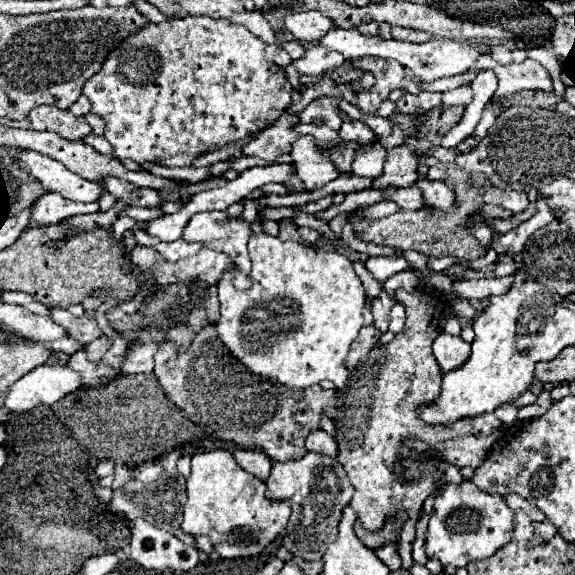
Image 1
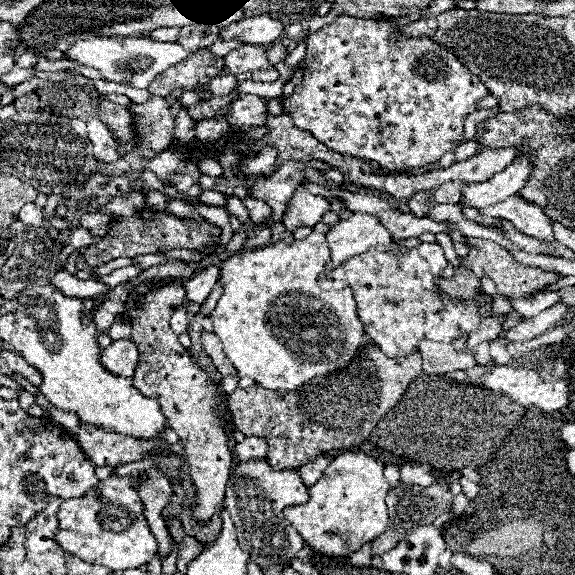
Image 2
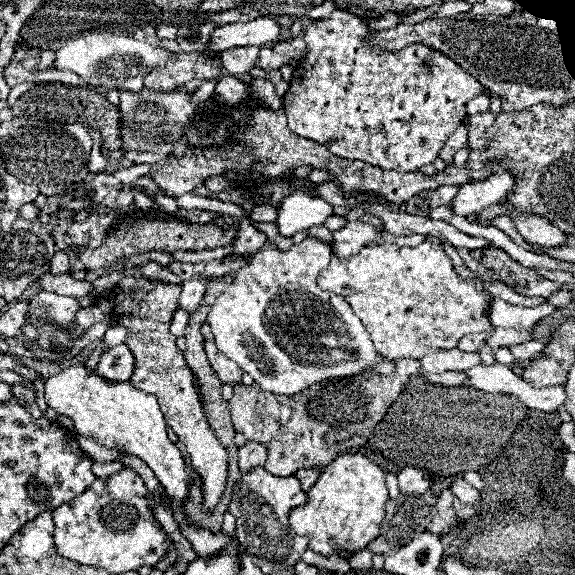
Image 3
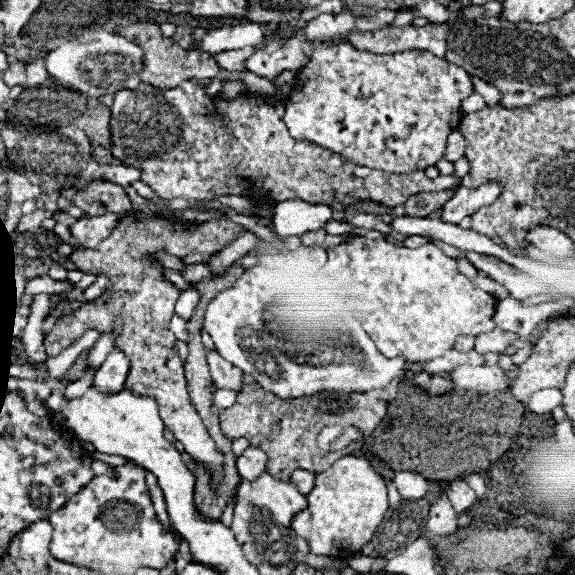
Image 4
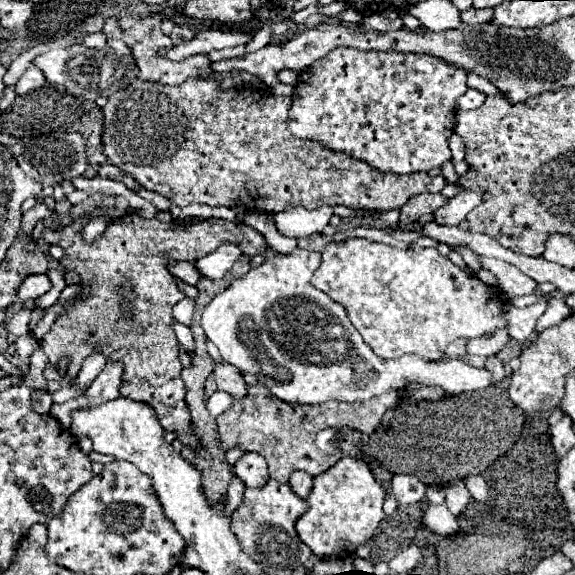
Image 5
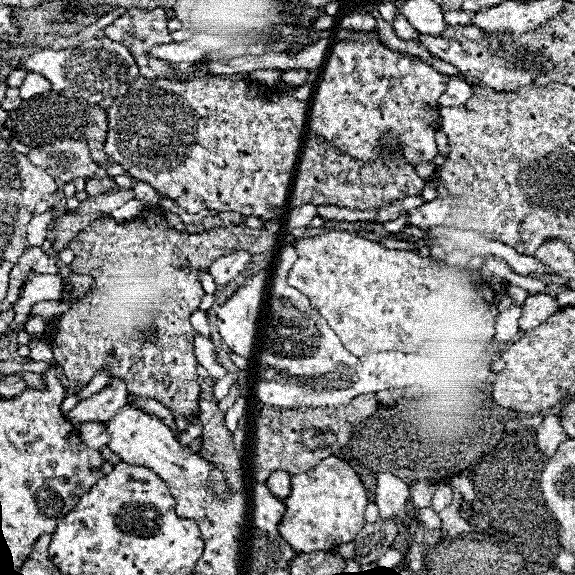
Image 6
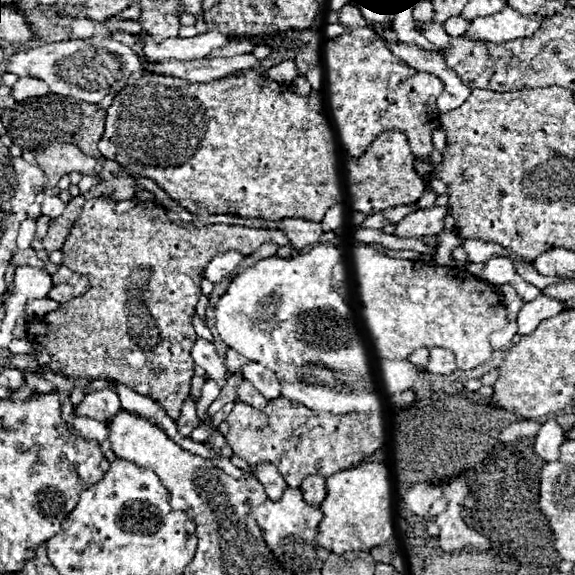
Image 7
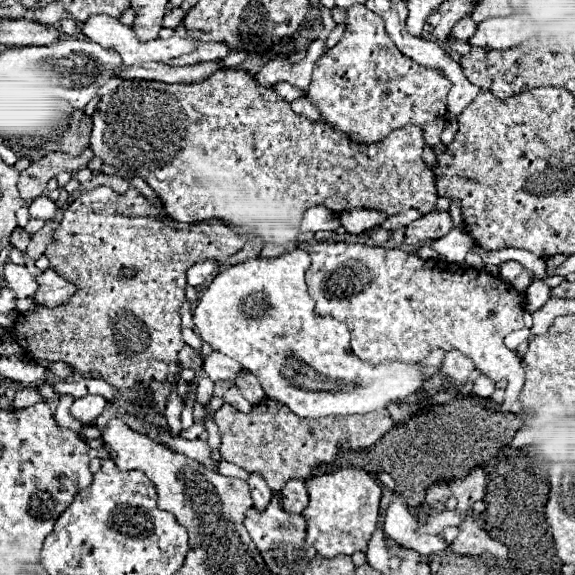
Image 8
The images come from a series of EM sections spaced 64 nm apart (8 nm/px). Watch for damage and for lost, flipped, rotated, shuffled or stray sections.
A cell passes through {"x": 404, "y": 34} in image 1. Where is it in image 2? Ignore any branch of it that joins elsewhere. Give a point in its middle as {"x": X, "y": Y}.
{"x": 161, "y": 35}

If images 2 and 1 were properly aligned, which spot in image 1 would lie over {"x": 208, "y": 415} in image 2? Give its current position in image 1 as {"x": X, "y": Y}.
{"x": 366, "y": 415}

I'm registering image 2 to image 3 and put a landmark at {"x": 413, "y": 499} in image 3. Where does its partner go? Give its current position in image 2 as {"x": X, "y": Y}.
{"x": 413, "y": 499}

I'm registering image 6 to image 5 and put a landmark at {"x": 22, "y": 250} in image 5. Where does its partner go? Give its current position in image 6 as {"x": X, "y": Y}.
{"x": 36, "y": 252}

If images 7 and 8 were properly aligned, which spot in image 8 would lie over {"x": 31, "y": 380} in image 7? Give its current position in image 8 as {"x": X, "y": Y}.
{"x": 23, "y": 381}

